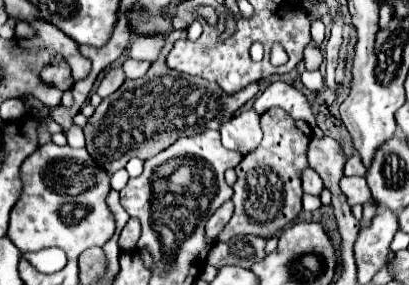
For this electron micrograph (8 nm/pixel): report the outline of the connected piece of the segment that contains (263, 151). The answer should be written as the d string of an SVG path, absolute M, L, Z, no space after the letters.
M271 108L261 116L263 140L257 150L247 154L239 166L237 182L233 186L233 204L235 214L223 232L217 236L219 242L225 242L239 234L253 234L261 238L271 238L275 232L283 230L291 220L301 212L301 170L307 168L307 144L313 136L309 124L293 120L285 110Z

